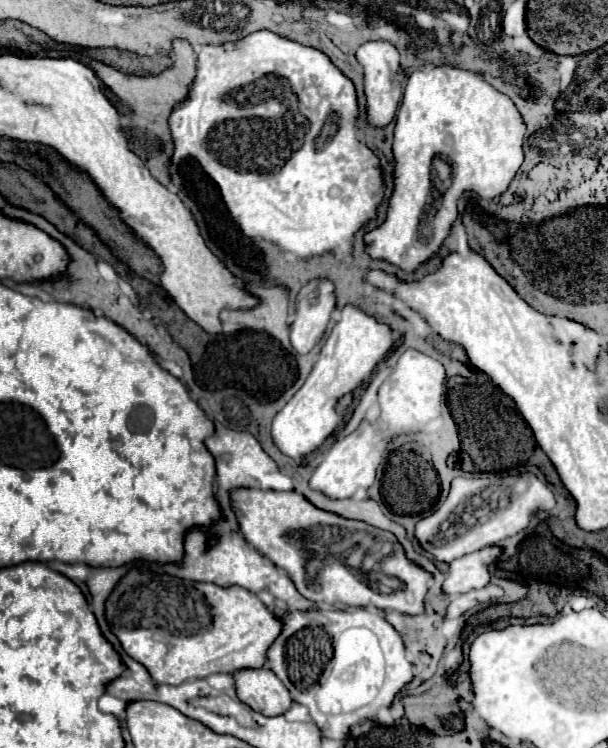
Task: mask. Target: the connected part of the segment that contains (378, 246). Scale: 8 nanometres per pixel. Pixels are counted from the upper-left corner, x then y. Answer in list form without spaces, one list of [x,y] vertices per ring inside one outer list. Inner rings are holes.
[[[453,66],[415,70],[407,80],[395,120],[395,190],[389,200],[387,220],[373,232],[365,234],[369,256],[397,264],[401,270],[413,270],[435,256],[457,218],[457,198],[465,190],[473,190],[481,198],[503,194],[523,162],[525,138],[527,130],[515,104],[485,82],[483,76]]]

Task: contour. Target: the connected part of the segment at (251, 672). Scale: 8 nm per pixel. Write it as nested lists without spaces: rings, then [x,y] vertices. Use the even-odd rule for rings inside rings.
[[[241,668],[233,674],[235,692],[253,710],[265,716],[283,714],[293,698],[285,684],[267,668]]]

